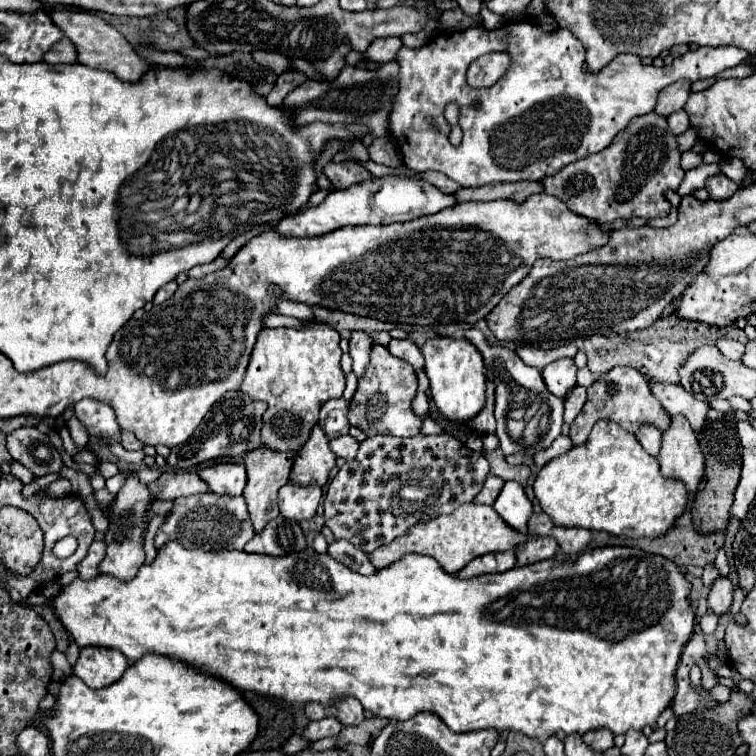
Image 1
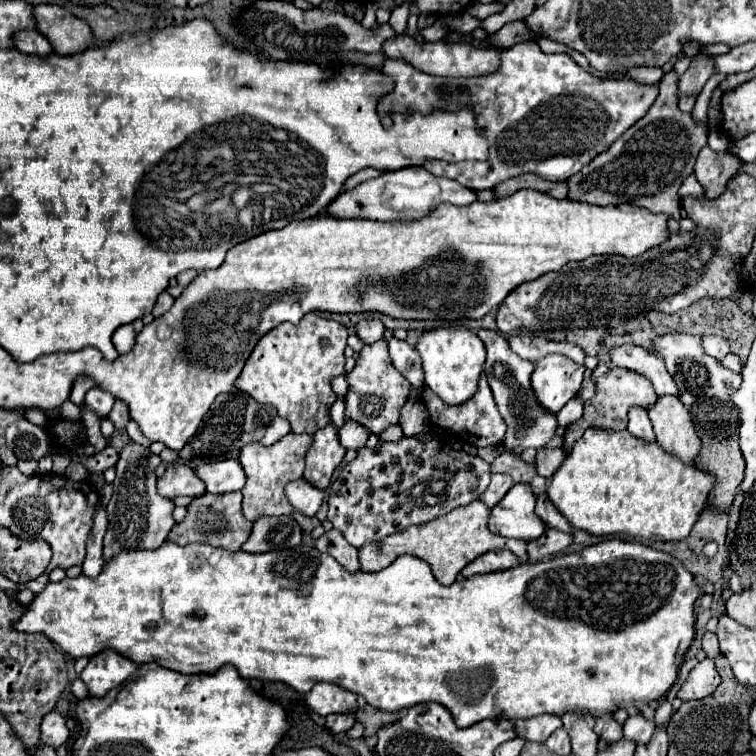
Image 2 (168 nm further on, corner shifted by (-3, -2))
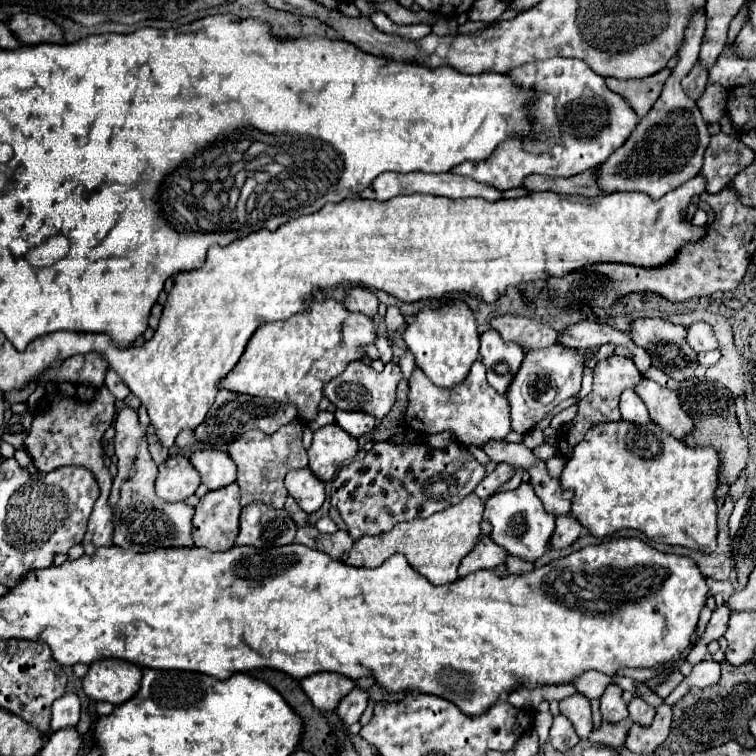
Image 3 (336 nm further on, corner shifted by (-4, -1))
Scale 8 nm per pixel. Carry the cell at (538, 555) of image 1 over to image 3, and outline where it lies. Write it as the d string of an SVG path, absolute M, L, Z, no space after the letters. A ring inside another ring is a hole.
M570 514L556 518L556 530L550 538L550 548L554 548L554 550L568 548L572 542L576 542L576 538L580 536L580 530L582 530L582 526Z

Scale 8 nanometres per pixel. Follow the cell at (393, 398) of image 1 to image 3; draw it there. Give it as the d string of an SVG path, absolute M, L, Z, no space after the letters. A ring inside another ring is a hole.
M354 360L346 366L346 370L332 378L328 386L324 386L324 396L332 400L332 404L340 410L356 410L356 412L368 412L378 422L390 412L396 400L396 386L402 380L400 366L396 362L388 362L382 372L376 372L372 366L366 366L362 360Z

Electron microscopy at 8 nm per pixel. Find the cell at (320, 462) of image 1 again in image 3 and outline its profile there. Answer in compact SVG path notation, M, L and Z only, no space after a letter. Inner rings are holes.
M338 424L322 426L314 432L312 446L308 448L308 468L316 478L330 482L336 470L352 460L358 452L358 442L348 432L340 430Z

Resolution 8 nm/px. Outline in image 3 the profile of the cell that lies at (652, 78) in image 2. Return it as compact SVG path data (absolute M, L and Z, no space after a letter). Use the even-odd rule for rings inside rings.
M664 68L654 76L648 78L640 78L640 80L618 80L618 78L606 78L606 84L610 86L610 90L618 92L620 96L624 96L628 100L628 104L640 114L644 116L652 104L656 102L656 98L662 92L662 86L666 82L666 78L670 76L672 70Z

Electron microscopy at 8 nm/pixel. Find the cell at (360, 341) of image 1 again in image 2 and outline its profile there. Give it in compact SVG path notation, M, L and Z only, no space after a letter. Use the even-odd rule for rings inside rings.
M361 319L357 325L355 325L355 329L357 329L357 335L359 335L359 339L361 341L365 341L365 343L375 343L375 341L379 341L381 337L383 337L383 331L385 331L385 327L383 327L383 323L379 321L379 319Z

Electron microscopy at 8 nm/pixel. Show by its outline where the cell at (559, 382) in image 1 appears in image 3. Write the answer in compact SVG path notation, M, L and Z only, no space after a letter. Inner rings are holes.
M550 346L544 350L526 352L526 358L524 358L516 378L512 380L510 390L508 390L512 430L518 434L528 434L560 402L576 396L580 392L584 360L586 358L580 350L566 348L566 346Z

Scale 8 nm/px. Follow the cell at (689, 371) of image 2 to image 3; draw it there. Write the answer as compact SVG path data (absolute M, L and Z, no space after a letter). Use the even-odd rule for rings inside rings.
M638 318L636 322L632 322L630 334L632 334L632 340L636 342L636 346L642 346L650 354L652 364L656 368L660 368L664 374L668 374L670 378L674 378L678 382L696 378L694 370L698 368L698 354L686 342L684 326L676 326L662 318Z

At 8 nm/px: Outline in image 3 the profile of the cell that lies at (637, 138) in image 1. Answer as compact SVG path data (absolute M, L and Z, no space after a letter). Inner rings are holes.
M696 12L694 18L690 20L686 34L684 34L684 44L678 52L678 64L672 70L670 78L666 80L660 98L654 102L650 112L638 122L638 126L632 130L628 140L610 154L610 158L594 168L596 172L596 182L602 190L602 194L612 194L612 192L644 192L652 200L662 198L666 192L672 188L684 184L686 180L694 178L700 168L702 168L702 156L710 144L710 132L708 124L702 120L702 114L692 102L682 86L680 80L692 70L692 66L698 60L700 44L704 38L704 14Z

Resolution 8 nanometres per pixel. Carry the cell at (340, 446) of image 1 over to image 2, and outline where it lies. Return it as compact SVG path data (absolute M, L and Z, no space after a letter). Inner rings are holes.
M345 421L345 425L339 429L339 441L343 443L345 449L361 449L371 433L367 427L355 423L355 421Z

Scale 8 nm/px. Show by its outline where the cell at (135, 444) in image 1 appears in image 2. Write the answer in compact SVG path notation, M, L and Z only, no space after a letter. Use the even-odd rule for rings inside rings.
M117 399L117 401L115 401L115 407L111 409L109 419L115 423L117 429L125 429L125 425L127 425L127 421L129 421L129 407Z

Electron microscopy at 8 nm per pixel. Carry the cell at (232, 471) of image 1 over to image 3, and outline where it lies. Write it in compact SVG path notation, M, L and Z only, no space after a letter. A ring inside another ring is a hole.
M198 450L190 456L190 462L200 472L202 482L208 486L208 490L218 490L236 482L238 468L226 452Z

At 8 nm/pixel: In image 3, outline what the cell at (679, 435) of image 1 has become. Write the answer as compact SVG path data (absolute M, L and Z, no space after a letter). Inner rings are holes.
M644 378L636 386L636 394L644 400L652 422L656 422L662 430L666 430L676 440L686 440L692 434L694 422L682 410L682 402L676 392L658 386L654 380Z

